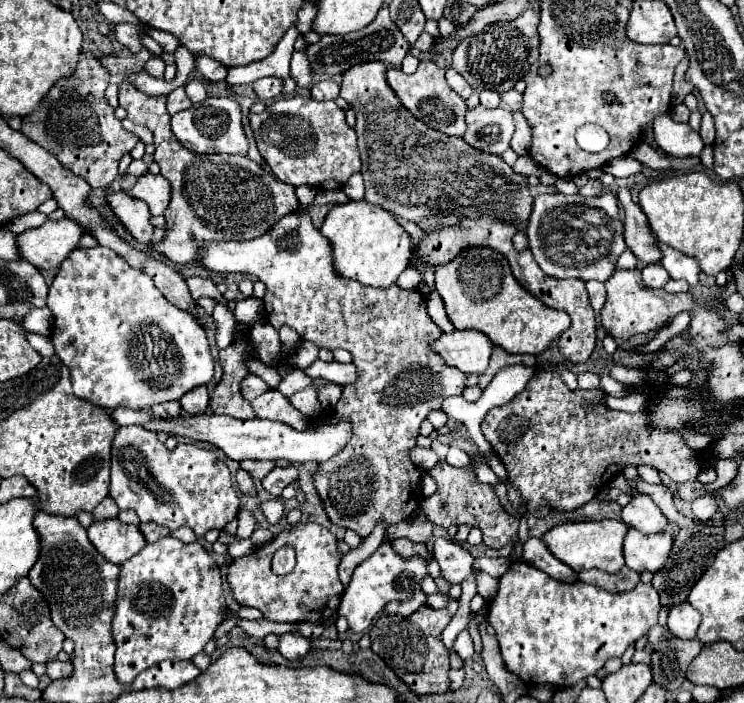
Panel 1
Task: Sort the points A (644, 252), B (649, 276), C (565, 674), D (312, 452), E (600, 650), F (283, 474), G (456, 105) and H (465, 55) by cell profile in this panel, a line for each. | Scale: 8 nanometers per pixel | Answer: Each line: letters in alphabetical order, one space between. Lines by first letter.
A
B
C E
D
F
G
H

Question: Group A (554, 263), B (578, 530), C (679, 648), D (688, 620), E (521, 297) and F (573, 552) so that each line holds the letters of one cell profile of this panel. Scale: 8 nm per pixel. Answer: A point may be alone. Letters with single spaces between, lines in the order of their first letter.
A
B F
C
D
E

